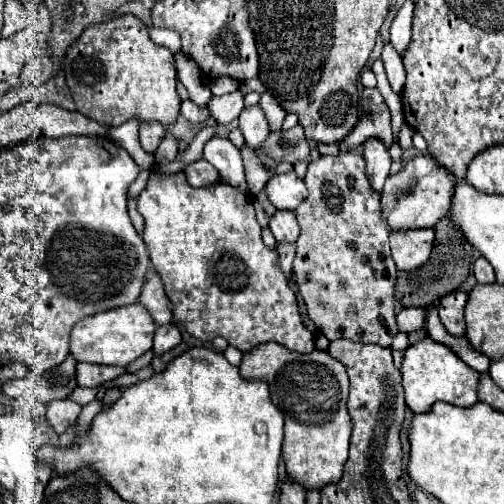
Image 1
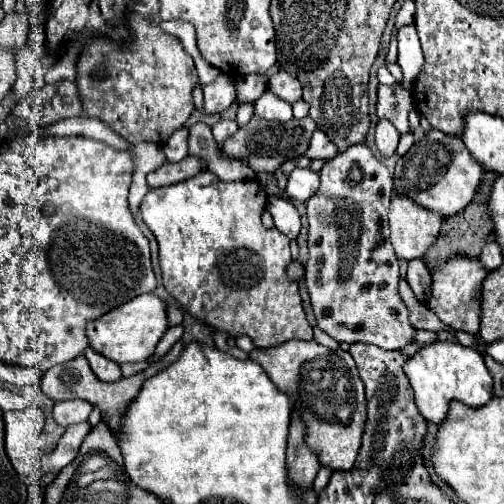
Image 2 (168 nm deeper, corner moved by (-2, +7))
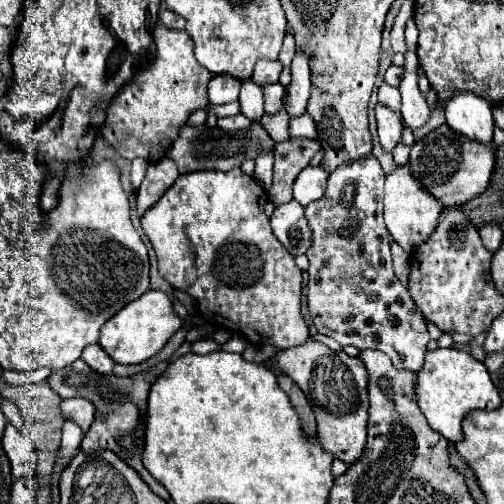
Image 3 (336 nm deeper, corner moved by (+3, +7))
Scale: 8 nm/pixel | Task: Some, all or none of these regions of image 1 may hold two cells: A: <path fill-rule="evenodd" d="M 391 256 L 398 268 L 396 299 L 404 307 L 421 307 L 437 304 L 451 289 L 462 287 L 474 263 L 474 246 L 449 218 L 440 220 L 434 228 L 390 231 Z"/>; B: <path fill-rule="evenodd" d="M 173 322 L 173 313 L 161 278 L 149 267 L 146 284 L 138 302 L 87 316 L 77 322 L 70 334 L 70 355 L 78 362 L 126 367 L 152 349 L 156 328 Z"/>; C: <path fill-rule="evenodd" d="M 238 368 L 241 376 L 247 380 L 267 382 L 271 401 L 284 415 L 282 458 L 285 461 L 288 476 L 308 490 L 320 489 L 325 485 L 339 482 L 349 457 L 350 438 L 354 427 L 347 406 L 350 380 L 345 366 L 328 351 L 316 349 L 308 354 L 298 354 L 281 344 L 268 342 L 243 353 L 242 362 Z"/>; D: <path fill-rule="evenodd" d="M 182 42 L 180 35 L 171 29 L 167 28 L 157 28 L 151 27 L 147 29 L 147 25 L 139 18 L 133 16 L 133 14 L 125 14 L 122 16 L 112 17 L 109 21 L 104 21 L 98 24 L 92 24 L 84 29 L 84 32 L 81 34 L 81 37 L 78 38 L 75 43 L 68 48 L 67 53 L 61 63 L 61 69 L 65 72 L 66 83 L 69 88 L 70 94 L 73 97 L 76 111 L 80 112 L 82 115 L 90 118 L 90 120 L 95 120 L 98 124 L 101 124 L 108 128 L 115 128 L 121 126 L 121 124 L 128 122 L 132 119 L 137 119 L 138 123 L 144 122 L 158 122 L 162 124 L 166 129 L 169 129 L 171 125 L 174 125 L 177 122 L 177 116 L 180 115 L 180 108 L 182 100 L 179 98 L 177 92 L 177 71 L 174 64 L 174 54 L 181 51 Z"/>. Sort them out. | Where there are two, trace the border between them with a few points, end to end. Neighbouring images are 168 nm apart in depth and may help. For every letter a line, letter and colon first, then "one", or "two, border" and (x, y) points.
A: two, border (434, 228), (433, 244), (428, 260), (416, 268), (398, 271)
B: two, border (137, 302), (142, 303), (148, 309), (149, 315), (157, 327)
C: one
D: two, border (149, 29), (149, 36), (156, 43), (168, 47), (174, 53)

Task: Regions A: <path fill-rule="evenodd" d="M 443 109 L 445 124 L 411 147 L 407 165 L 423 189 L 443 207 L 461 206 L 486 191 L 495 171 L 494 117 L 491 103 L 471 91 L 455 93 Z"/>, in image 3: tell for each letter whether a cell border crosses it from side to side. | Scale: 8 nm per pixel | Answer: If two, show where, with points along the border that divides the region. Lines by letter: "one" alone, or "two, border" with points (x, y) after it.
A: two, border (445, 124), (479, 143), (492, 144)

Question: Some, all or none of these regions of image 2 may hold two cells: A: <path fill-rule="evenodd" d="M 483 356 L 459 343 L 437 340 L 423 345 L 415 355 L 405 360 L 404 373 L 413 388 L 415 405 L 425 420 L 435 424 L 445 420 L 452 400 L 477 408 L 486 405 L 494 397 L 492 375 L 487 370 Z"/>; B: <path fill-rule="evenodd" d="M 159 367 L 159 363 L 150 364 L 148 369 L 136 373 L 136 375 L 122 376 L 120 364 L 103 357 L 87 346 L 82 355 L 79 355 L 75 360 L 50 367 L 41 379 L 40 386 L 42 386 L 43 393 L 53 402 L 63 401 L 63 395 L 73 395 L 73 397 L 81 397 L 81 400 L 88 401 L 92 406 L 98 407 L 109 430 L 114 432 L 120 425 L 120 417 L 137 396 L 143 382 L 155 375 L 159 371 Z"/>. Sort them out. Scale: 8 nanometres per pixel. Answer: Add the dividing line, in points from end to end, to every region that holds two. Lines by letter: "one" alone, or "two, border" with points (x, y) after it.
A: one
B: two, border (82, 355), (86, 358), (92, 372), (99, 379), (110, 382), (118, 379), (121, 375)

